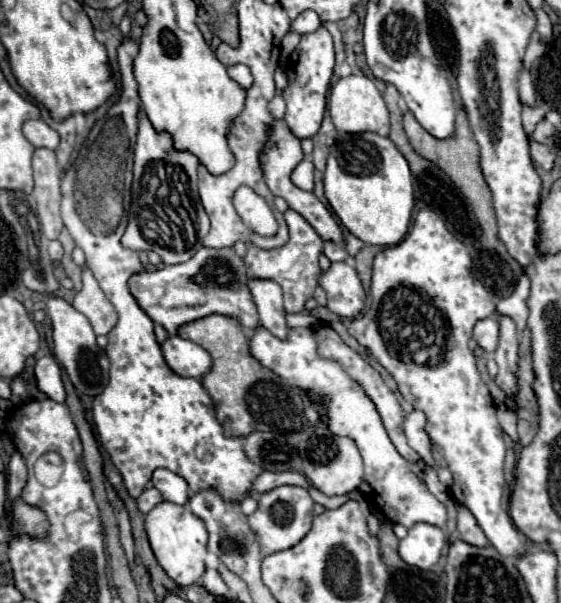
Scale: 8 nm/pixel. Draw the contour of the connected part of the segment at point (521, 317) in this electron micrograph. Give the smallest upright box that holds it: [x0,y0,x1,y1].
[497,274,529,330]

